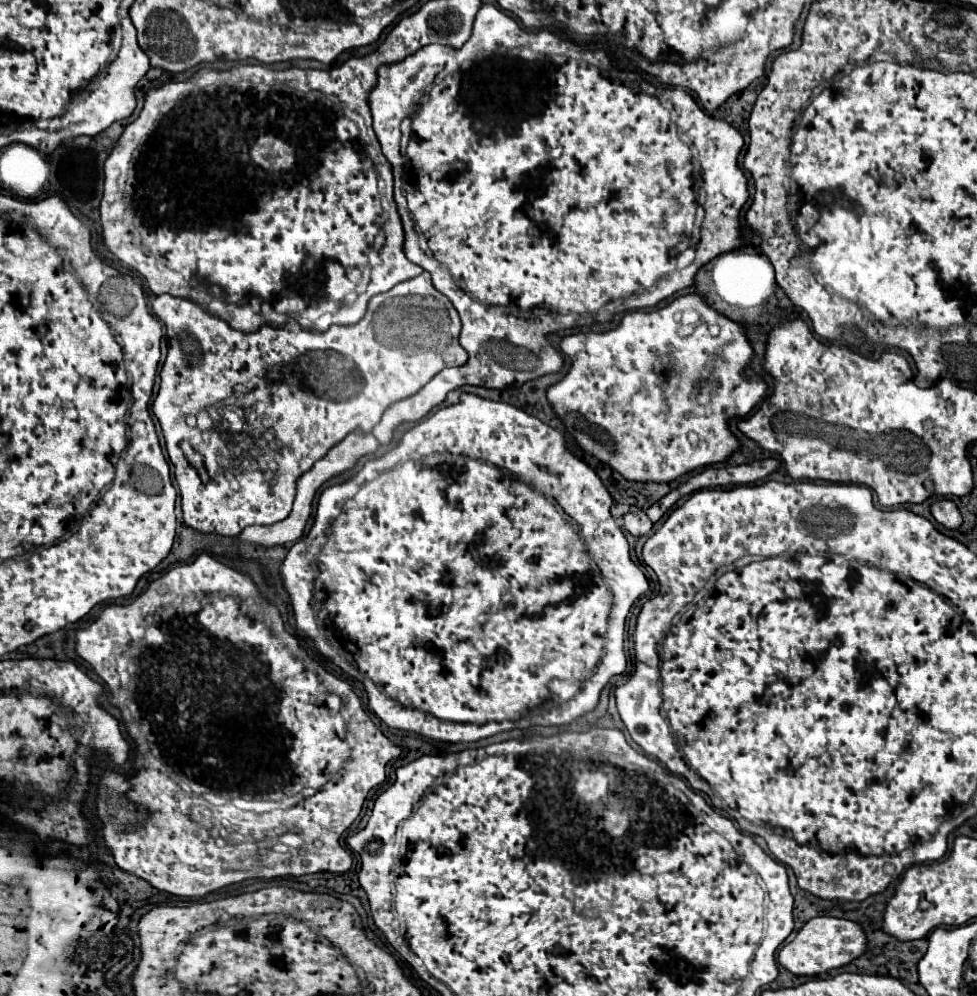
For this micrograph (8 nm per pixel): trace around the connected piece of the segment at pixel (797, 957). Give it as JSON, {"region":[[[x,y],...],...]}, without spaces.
{"region":[[[815,917],[809,919],[795,939],[781,949],[779,963],[795,975],[819,975],[851,963],[865,951],[865,947],[867,939],[857,923],[835,917]]]}

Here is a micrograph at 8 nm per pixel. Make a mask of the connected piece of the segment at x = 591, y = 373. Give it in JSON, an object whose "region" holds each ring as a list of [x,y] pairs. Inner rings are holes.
{"region":[[[685,295],[675,299],[673,303],[669,303],[667,307],[659,309],[659,311],[631,311],[627,313],[619,327],[607,333],[589,333],[589,335],[569,335],[561,341],[561,351],[571,359],[571,369],[569,373],[553,387],[547,389],[547,399],[551,401],[555,413],[561,417],[561,421],[565,421],[565,427],[569,433],[573,433],[573,437],[577,439],[577,443],[591,455],[595,455],[597,459],[601,459],[603,463],[607,463],[611,469],[619,471],[625,479],[629,481],[657,481],[657,483],[669,483],[693,469],[713,465],[724,462],[737,447],[737,439],[735,435],[729,431],[727,427],[727,419],[733,415],[747,415],[753,411],[753,407],[763,399],[767,385],[761,379],[751,379],[745,375],[745,365],[749,363],[753,349],[745,337],[745,331],[741,325],[733,323],[731,319],[719,315],[717,311],[709,309],[709,305],[703,301],[701,295]],[[709,327],[719,327],[719,333],[713,335],[709,331]]]}

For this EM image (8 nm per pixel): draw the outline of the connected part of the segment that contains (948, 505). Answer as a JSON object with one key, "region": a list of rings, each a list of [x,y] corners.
{"region":[[[943,499],[943,501],[933,503],[931,513],[933,513],[935,521],[937,521],[939,525],[943,525],[945,529],[957,529],[957,527],[961,525],[961,513],[959,513],[959,509],[955,507],[955,503],[949,501],[949,499]]]}

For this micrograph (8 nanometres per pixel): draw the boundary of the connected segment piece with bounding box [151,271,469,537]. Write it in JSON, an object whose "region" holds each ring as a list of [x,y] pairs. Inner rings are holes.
{"region":[[[423,271],[419,277],[375,295],[359,323],[347,327],[333,325],[323,333],[301,329],[295,319],[289,319],[283,327],[265,325],[255,333],[241,333],[193,301],[171,295],[155,297],[151,303],[153,313],[167,327],[169,351],[159,373],[161,385],[153,401],[153,413],[161,423],[167,453],[175,465],[185,525],[201,533],[235,537],[249,525],[273,525],[287,519],[295,499],[297,479],[315,461],[323,459],[331,447],[355,429],[371,433],[385,409],[415,395],[441,369],[465,365],[469,355],[459,345],[459,315],[445,295],[435,299],[433,295],[437,293],[429,273]],[[381,299],[387,301],[383,301],[381,315],[377,315],[373,311],[377,311]],[[233,415],[243,421],[243,439],[239,443],[233,441]]]}

